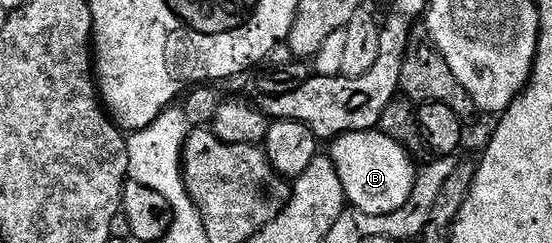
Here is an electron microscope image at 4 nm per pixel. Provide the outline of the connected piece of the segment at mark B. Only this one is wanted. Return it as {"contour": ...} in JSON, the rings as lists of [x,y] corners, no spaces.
{"contour":[[[380,130],[349,132],[343,136],[336,136],[329,148],[330,161],[336,166],[336,174],[343,183],[349,207],[358,208],[364,214],[392,214],[410,201],[416,175],[416,167],[414,168],[413,162],[410,161],[413,160],[411,153],[400,147],[392,138],[385,136]]]}

